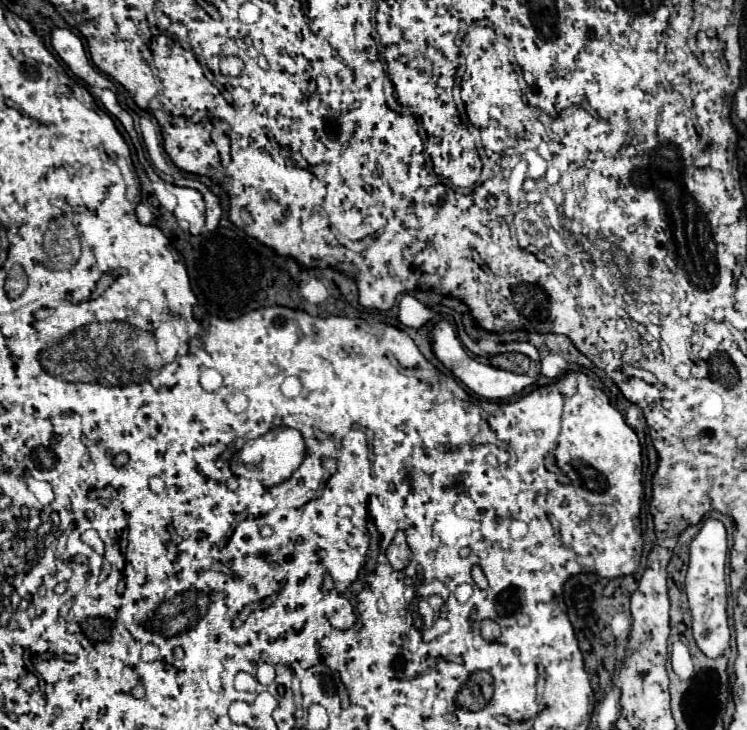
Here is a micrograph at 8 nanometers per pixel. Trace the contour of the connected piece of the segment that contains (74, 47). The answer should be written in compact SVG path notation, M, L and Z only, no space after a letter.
M53 29L51 45L57 51L57 55L65 61L65 65L73 71L73 75L83 79L91 87L101 87L101 89L115 91L115 83L111 79L107 79L105 75L101 75L89 63L87 53L83 49L83 43L73 31L69 31L69 29Z

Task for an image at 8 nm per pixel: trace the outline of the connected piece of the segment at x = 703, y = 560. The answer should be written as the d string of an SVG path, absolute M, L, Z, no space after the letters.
M707 519L701 531L691 541L689 549L691 553L689 553L689 571L685 577L685 593L693 615L693 637L699 649L707 657L721 657L731 647L729 645L731 629L727 617L727 581L725 581L729 545L727 545L727 531L723 523L717 519Z

